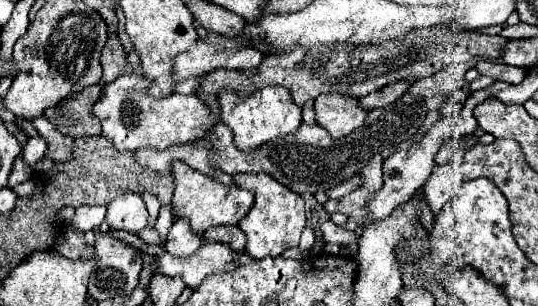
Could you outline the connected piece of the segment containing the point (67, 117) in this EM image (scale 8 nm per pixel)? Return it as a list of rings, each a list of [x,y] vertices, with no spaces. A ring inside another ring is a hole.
[[[101,85],[85,87],[79,95],[71,95],[71,99],[63,99],[59,107],[47,109],[43,115],[63,133],[69,137],[83,137],[83,135],[101,135],[99,121],[91,113],[95,99],[101,97]]]

